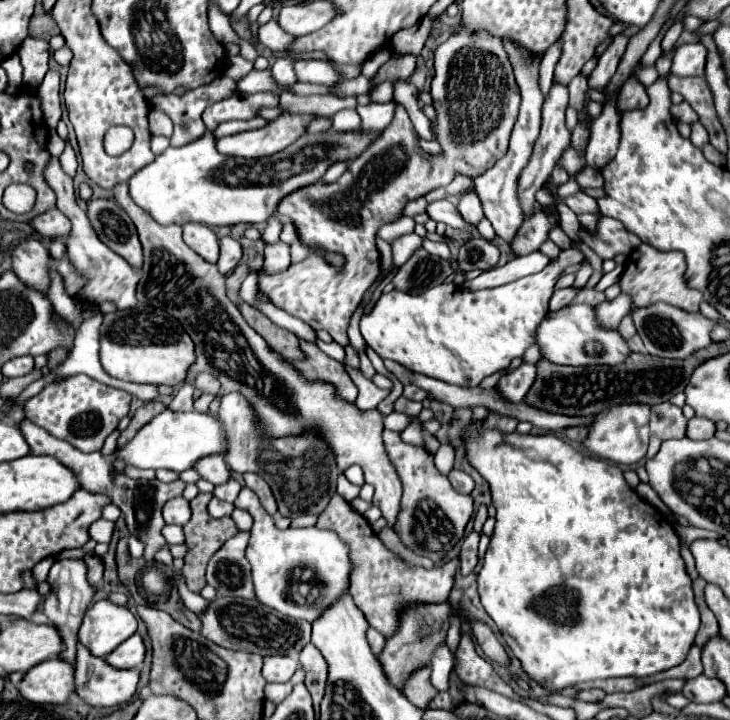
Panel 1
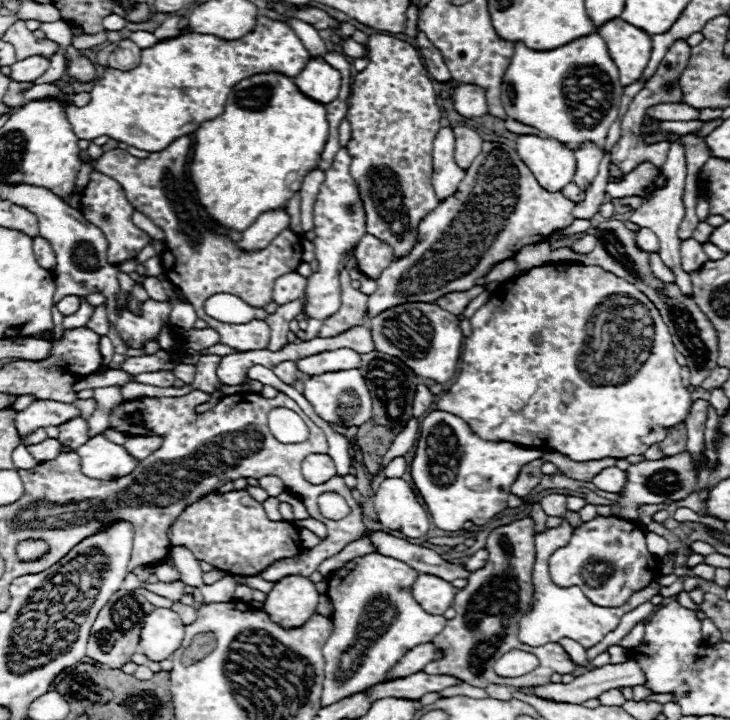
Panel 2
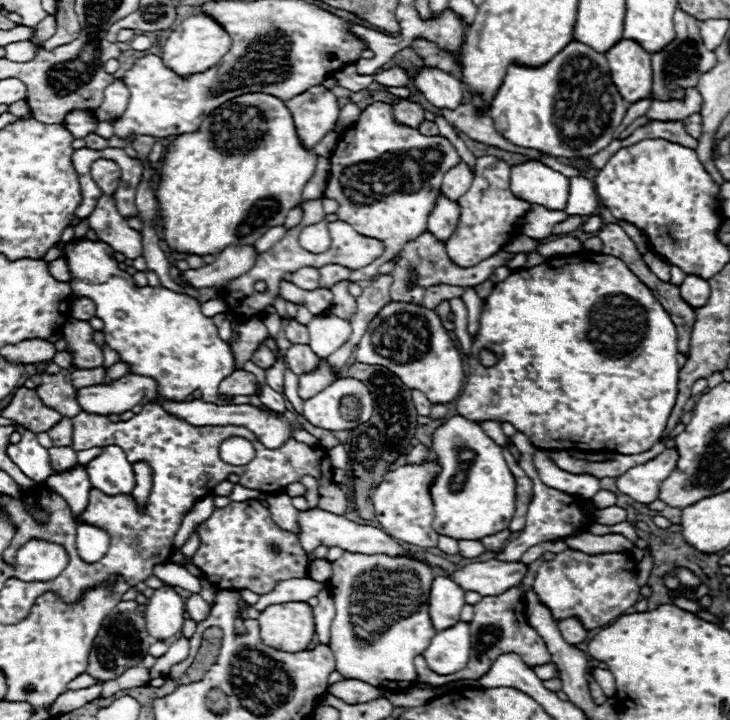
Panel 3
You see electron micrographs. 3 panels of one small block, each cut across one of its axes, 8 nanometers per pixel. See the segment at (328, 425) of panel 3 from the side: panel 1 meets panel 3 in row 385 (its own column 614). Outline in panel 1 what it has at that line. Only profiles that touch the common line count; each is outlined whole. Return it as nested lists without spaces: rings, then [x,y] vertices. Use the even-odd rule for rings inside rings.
[[[572,304],[566,306],[558,312],[550,312],[536,328],[534,332],[534,344],[540,348],[542,358],[554,362],[554,364],[568,364],[568,366],[590,366],[590,364],[616,364],[616,362],[624,362],[624,358],[628,356],[628,346],[626,342],[620,338],[620,334],[616,330],[604,330],[600,326],[596,326],[594,320],[594,310],[588,304]],[[588,342],[598,344],[602,350],[588,354],[584,350],[584,346]]]

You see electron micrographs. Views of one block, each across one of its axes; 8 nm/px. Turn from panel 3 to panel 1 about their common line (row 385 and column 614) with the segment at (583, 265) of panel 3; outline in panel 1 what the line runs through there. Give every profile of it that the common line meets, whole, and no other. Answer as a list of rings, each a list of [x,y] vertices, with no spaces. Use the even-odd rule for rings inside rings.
[[[478,428],[478,430],[464,432],[464,442],[468,450],[468,460],[490,484],[492,504],[496,506],[496,526],[484,556],[484,566],[478,572],[478,592],[482,598],[482,606],[496,622],[498,630],[506,638],[506,644],[522,662],[522,668],[546,688],[562,690],[578,682],[598,680],[598,678],[618,678],[618,676],[646,678],[682,664],[700,628],[700,612],[694,602],[690,576],[680,556],[680,540],[676,536],[676,530],[668,524],[668,520],[646,500],[636,496],[636,492],[626,484],[622,470],[614,464],[606,464],[600,458],[586,456],[574,450],[570,444],[562,442],[554,434],[540,434],[540,436],[518,434],[518,432],[502,434],[498,430]]]

